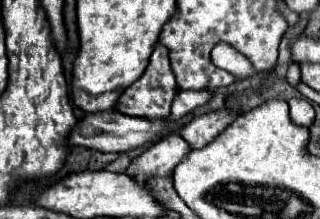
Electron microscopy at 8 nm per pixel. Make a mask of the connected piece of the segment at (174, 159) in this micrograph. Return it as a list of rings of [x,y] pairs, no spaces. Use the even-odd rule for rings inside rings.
[[[166,134],[160,142],[148,148],[142,156],[132,160],[128,172],[132,176],[170,176],[178,162],[186,156],[190,148],[178,134]]]

